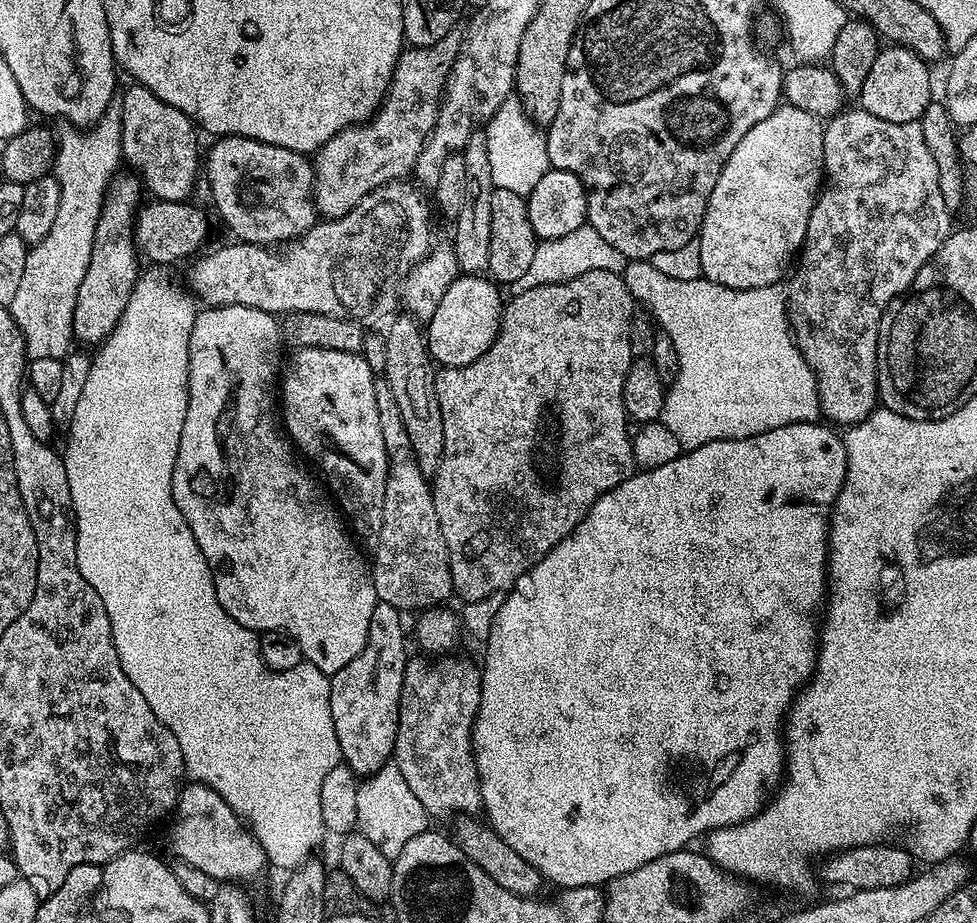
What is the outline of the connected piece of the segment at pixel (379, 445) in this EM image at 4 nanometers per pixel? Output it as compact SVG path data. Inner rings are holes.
M297 348L291 355L292 361L290 361L289 364L287 361L286 367L282 372L282 427L290 437L291 443L295 445L305 457L308 455L309 458L324 471L325 477L323 476L323 479L326 481L326 484L326 479L328 479L329 485L327 484L327 487L330 489L331 495L334 497L335 503L338 505L339 511L346 521L347 527L351 529L361 541L364 539L365 542L368 543L368 546L375 545L379 538L379 531L382 528L383 499L385 497L387 476L390 469L390 457L386 450L386 442L382 442L382 426L378 426L378 402L374 402L374 386L376 385L377 377L375 375L372 376L372 368L363 360L363 355L355 352Z

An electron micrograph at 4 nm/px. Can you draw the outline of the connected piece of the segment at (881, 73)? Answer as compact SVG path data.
M900 45L883 47L875 56L858 97L859 105L876 118L886 122L912 122L919 120L926 106L934 98L932 78L927 61Z

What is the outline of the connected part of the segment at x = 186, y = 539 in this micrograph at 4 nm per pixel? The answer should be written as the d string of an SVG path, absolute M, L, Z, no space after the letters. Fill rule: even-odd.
M152 266L141 271L140 279L136 281L134 290L130 294L130 302L126 306L126 310L122 314L122 318L118 322L118 326L111 332L104 341L95 349L92 356L92 365L90 366L90 375L86 377L86 386L82 389L82 394L78 398L78 406L74 409L74 418L66 426L68 432L68 445L62 448L64 457L64 465L66 466L66 478L70 482L70 498L72 499L70 511L76 521L76 553L78 554L78 570L82 574L82 578L86 578L86 582L98 594L98 598L102 599L102 606L106 606L106 614L110 618L110 630L112 631L112 641L116 647L118 654L118 662L122 666L123 673L126 678L130 678L130 682L134 682L134 686L138 690L138 694L142 694L142 698L146 698L146 706L150 706L150 710L154 710L154 714L158 718L158 722L162 722L170 730L170 734L174 734L174 738L178 738L178 746L182 746L182 758L184 759L185 773L195 783L205 784L210 786L214 791L222 796L225 802L230 805L236 812L236 815L244 821L245 825L250 829L257 842L262 846L267 863L272 864L276 868L288 868L287 870L295 870L313 855L312 852L316 848L316 843L326 836L324 831L324 823L322 822L322 781L326 778L326 773L334 770L336 764L341 763L340 747L338 746L338 734L334 734L334 718L330 714L330 686L332 685L329 673L318 670L318 666L307 662L294 666L294 670L282 670L281 672L272 672L262 662L262 654L260 653L260 637L257 633L250 631L246 626L242 626L238 622L234 622L234 618L230 618L230 614L226 614L224 607L218 602L218 594L214 590L214 582L210 574L210 566L206 562L206 558L202 558L202 550L198 550L198 542L194 542L194 534L190 534L190 526L186 526L186 518L182 518L182 510L178 510L178 506L174 502L174 494L172 493L172 479L174 478L174 462L178 458L178 446L182 438L182 422L186 422L186 406L188 405L188 347L190 346L190 330L194 330L194 322L196 321L196 313L198 304L195 299L183 287L172 284L172 280L167 276L165 269L160 266ZM176 336L184 336L184 344L180 344L180 340L176 340Z

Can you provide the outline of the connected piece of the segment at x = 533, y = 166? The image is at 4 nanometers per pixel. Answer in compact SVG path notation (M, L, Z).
M519 98L502 102L502 106L498 106L496 113L488 120L484 137L490 154L492 187L528 197L550 165L545 133L524 112L524 103Z

